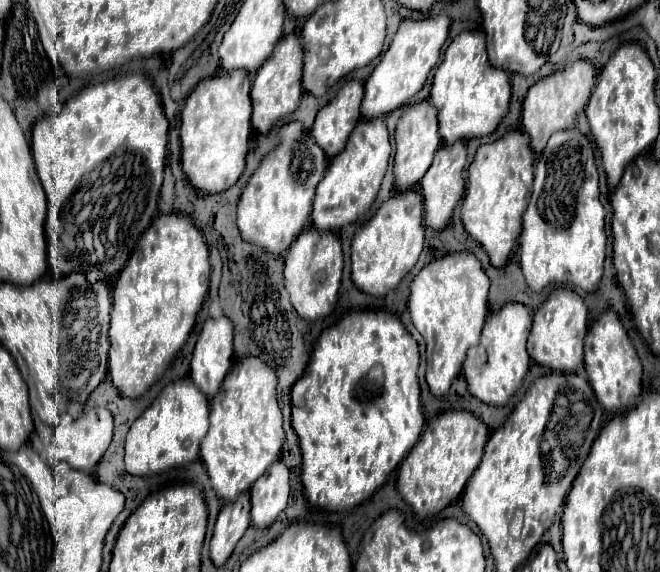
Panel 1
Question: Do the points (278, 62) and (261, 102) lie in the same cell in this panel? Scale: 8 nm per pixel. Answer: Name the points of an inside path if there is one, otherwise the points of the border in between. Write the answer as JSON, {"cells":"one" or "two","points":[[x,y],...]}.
{"cells":"one","points":[[261,85]]}

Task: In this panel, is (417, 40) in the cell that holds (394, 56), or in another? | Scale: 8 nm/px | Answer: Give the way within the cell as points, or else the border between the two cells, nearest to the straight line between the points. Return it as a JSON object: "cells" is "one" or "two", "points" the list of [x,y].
{"cells":"one","points":[[403,45]]}

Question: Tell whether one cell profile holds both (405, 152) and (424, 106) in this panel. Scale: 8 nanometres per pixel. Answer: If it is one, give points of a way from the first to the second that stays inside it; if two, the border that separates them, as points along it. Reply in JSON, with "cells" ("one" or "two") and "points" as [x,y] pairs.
{"cells":"one","points":[[411,139]]}

